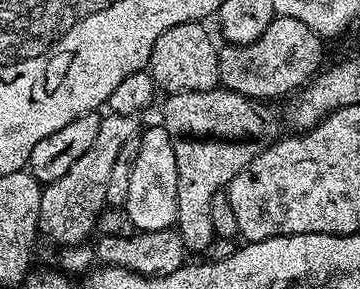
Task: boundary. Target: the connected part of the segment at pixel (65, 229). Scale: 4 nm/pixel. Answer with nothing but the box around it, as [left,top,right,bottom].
[38,114,140,246]

